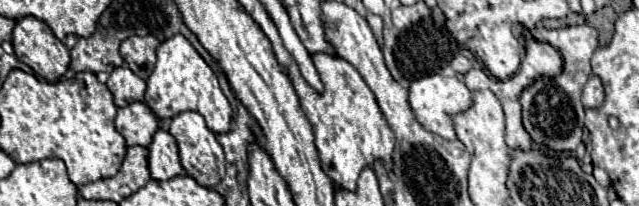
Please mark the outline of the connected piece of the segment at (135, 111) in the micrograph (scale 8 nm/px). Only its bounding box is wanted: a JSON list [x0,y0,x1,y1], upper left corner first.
[114,102,158,146]

